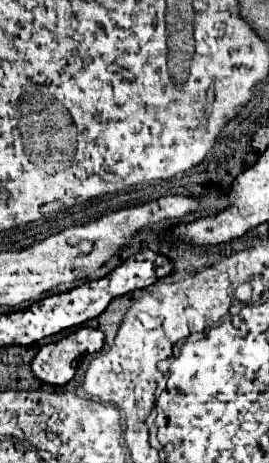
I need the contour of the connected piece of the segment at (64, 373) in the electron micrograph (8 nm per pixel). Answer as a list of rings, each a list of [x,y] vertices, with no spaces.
[[[82,326],[76,332],[64,336],[62,340],[42,346],[30,362],[32,374],[46,384],[62,386],[76,374],[78,360],[88,350],[100,350],[102,346],[104,334],[100,330]]]

